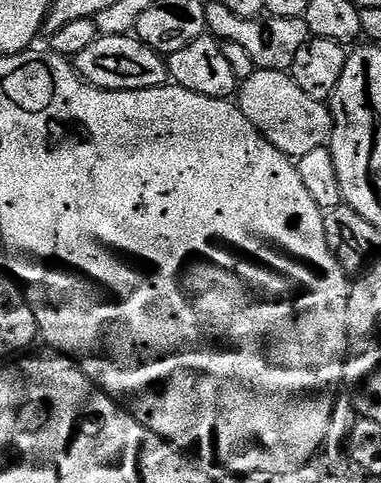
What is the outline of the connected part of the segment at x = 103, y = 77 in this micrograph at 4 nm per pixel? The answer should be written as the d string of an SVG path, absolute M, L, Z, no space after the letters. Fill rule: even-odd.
M99 35L92 44L74 57L77 75L98 89L129 92L136 89L163 87L169 81L165 57L146 46L135 35Z

